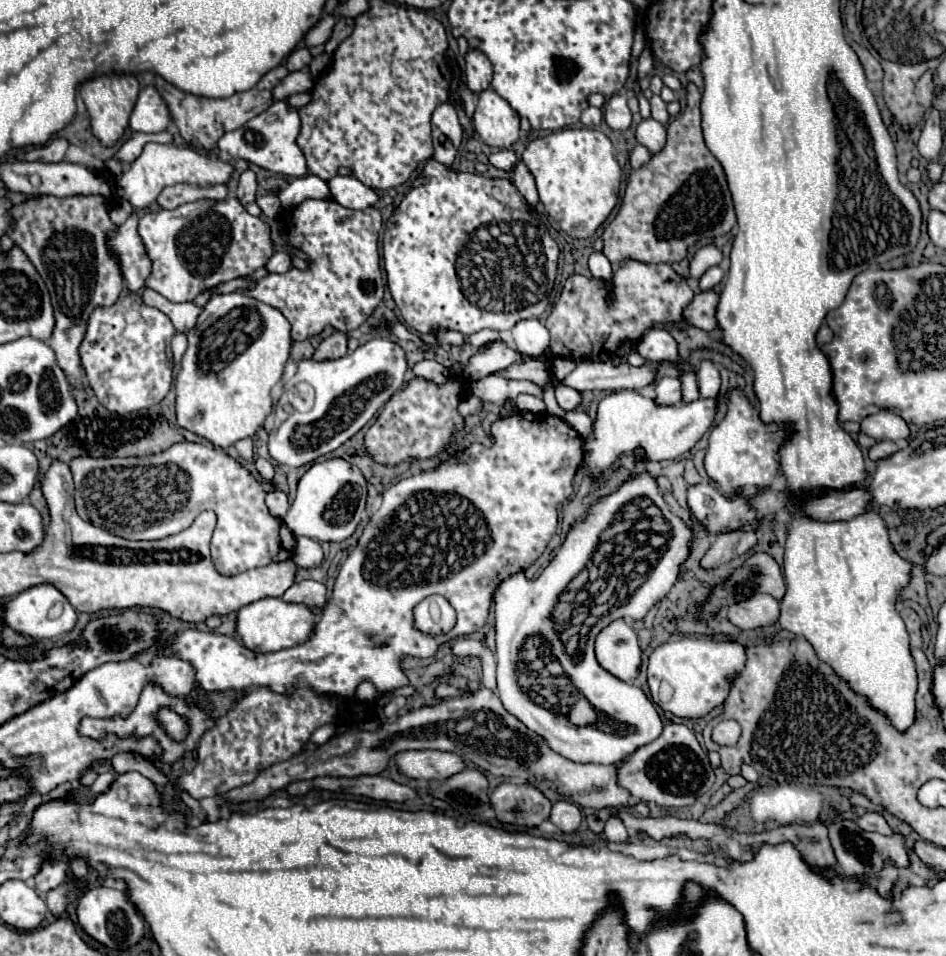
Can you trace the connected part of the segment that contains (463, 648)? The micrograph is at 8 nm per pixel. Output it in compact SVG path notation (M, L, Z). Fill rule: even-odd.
M459 638L453 642L453 654L477 656L481 660L481 666L483 666L483 678L481 678L483 686L489 690L495 688L495 654L483 640Z

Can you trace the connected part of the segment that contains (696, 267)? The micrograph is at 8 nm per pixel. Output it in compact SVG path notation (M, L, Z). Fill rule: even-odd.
M707 244L693 254L693 260L689 262L689 272L693 278L701 278L705 270L721 264L721 260L723 260L721 250L715 244Z

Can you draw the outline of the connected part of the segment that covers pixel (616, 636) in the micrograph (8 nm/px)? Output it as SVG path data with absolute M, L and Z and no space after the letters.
M623 620L603 628L595 642L597 662L623 682L633 682L641 666L641 648L637 632Z

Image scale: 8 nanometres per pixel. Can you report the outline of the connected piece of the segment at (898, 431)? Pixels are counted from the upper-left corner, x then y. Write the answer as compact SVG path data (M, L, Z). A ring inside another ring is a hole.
M879 410L861 422L861 432L877 440L901 440L909 436L909 426L899 414L891 410Z

